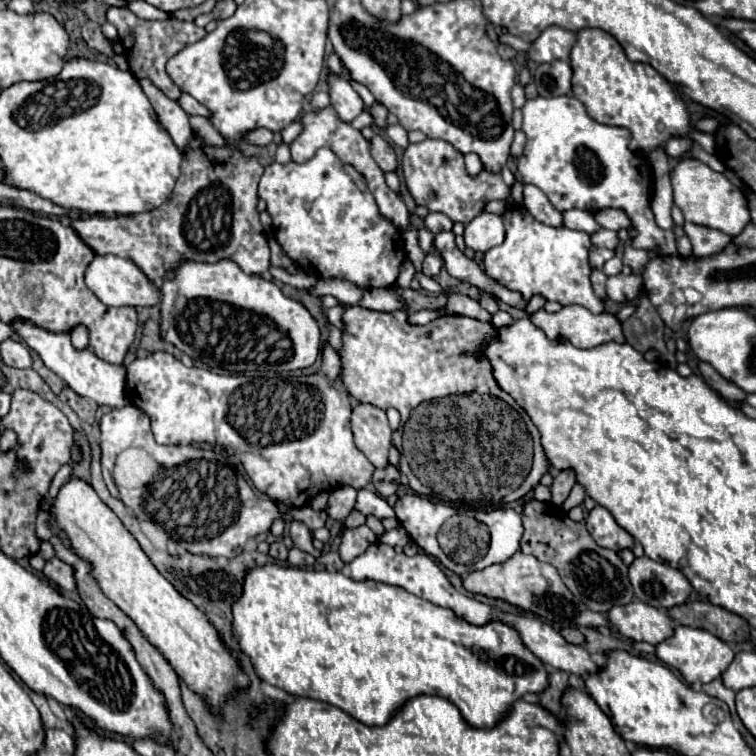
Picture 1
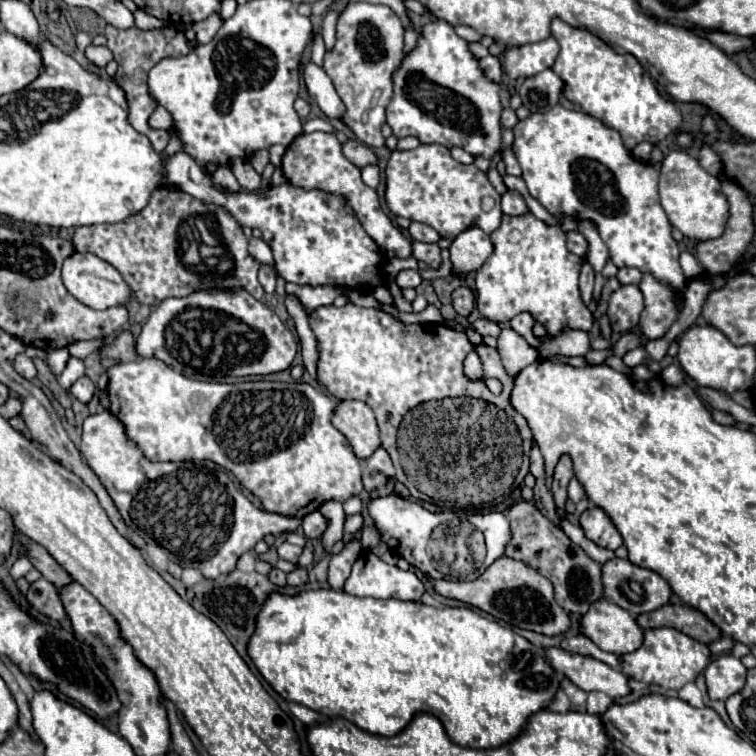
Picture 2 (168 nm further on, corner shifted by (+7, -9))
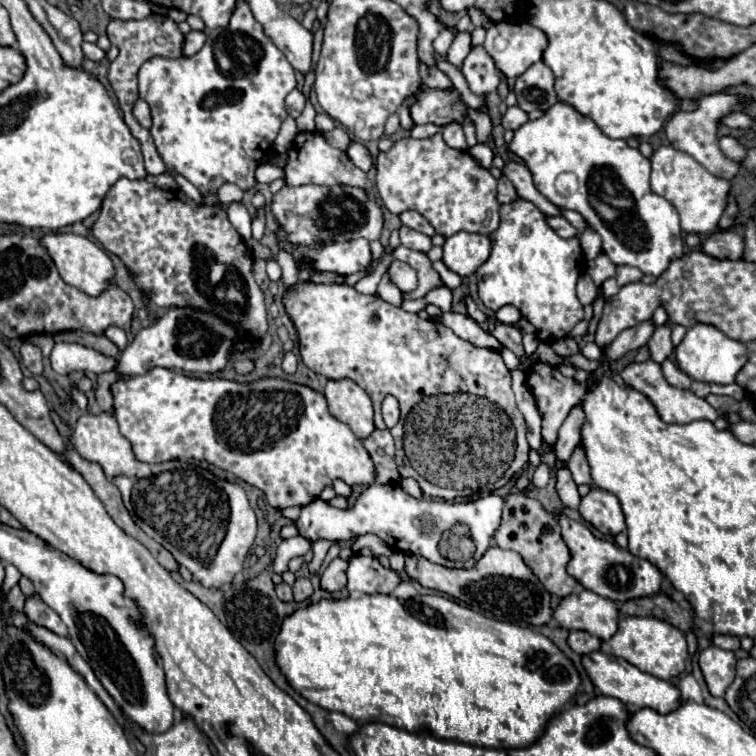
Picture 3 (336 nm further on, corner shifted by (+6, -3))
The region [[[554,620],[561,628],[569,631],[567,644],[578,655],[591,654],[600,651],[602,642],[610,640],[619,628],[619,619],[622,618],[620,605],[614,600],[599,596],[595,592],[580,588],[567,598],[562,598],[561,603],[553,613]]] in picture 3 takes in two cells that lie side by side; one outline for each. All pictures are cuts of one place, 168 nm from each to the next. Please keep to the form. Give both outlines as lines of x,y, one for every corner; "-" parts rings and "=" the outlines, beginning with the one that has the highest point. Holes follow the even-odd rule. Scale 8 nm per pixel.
584,588
562,598
553,616
561,628
589,632
602,642
617,633
619,619
622,618
620,605
614,600
=
571,629
568,636
566,641
568,646
578,655
600,651
602,640
597,636
593,636
593,634
589,634
589,632

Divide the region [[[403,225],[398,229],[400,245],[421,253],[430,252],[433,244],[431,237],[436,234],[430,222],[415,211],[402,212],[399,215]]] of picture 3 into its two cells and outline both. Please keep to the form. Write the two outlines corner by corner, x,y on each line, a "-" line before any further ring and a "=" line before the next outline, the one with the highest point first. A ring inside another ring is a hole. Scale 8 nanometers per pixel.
406,211
402,212
399,215
401,219
401,223
407,226
407,228
412,228
413,230
418,230
418,232
423,232
424,235
433,237
436,234
433,226
431,226
430,222
424,218
423,215
419,214
419,212
415,211
=
405,225
398,229
398,235
400,235
400,245
411,248
411,250
427,253
433,246
430,236
424,235
423,232
418,232
418,230
407,228

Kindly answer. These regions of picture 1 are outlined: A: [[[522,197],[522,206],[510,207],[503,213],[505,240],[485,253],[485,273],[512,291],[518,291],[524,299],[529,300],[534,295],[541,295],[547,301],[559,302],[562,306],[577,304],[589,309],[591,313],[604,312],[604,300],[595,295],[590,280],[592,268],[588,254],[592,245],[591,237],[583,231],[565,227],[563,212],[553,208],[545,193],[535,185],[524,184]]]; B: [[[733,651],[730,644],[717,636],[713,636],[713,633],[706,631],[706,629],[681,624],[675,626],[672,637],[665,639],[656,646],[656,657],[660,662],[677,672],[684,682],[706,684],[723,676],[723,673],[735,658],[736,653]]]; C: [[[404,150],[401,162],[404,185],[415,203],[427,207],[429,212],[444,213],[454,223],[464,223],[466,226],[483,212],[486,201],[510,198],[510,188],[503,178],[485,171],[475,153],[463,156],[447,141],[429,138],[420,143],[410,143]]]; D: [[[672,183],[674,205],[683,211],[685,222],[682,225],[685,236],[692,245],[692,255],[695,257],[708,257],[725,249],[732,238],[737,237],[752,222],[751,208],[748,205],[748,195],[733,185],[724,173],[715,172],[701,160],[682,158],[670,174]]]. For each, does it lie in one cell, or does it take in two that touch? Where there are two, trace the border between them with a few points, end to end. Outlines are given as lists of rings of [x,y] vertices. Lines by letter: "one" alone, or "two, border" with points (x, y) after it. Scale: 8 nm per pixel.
A: two, border (522, 206), (545, 224), (556, 228), (564, 227)
B: one
C: two, border (464, 156), (464, 169), (471, 176), (474, 177), (484, 170)
D: two, border (685, 220), (716, 228), (732, 237)

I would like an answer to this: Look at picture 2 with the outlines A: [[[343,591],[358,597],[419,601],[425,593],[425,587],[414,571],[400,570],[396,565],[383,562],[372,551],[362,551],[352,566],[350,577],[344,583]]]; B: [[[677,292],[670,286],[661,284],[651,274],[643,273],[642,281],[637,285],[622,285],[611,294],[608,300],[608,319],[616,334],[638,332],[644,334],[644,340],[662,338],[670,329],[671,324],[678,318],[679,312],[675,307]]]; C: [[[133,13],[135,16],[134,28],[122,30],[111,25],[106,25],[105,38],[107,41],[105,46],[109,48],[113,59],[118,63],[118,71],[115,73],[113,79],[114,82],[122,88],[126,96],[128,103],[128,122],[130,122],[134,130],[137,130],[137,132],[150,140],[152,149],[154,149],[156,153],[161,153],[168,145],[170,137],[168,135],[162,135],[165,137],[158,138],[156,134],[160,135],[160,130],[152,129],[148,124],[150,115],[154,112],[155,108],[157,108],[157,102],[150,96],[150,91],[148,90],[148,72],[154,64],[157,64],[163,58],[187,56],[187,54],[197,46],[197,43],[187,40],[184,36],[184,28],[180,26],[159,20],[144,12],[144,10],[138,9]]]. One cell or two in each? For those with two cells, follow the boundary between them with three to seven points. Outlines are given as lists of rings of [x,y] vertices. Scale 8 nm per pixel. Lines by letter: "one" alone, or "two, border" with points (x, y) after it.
A: one
B: two, border (636, 285), (639, 287), (644, 301), (644, 307), (639, 315), (636, 326), (638, 331)
C: two, border (166, 24), (151, 29), (135, 27)

